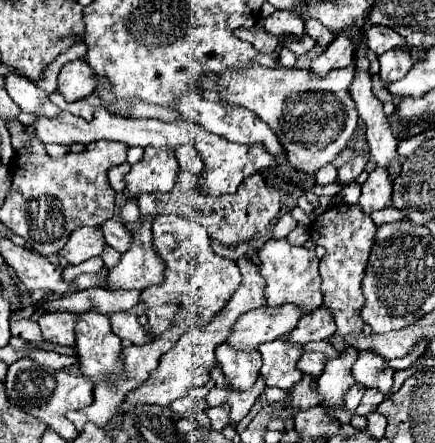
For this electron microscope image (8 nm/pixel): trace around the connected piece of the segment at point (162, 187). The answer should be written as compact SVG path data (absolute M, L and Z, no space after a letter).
M146 147L142 161L132 165L124 177L124 197L136 199L142 193L166 193L174 187L178 171L178 159L172 149Z

